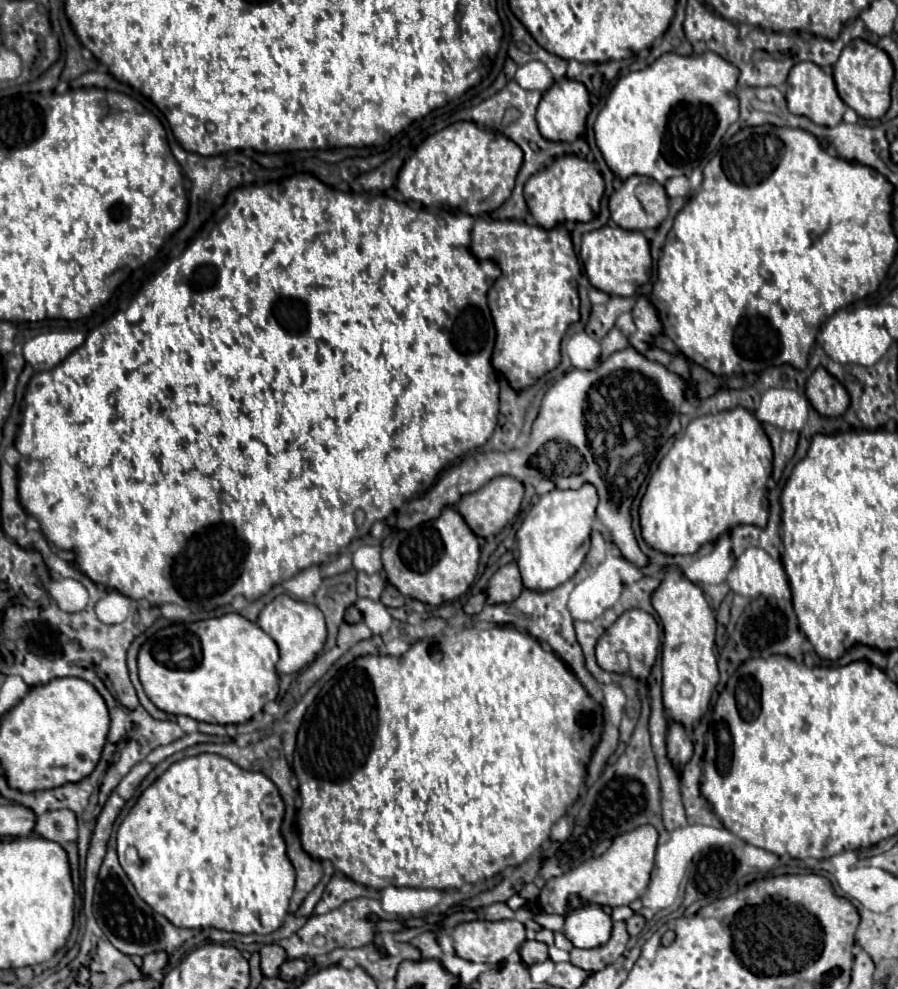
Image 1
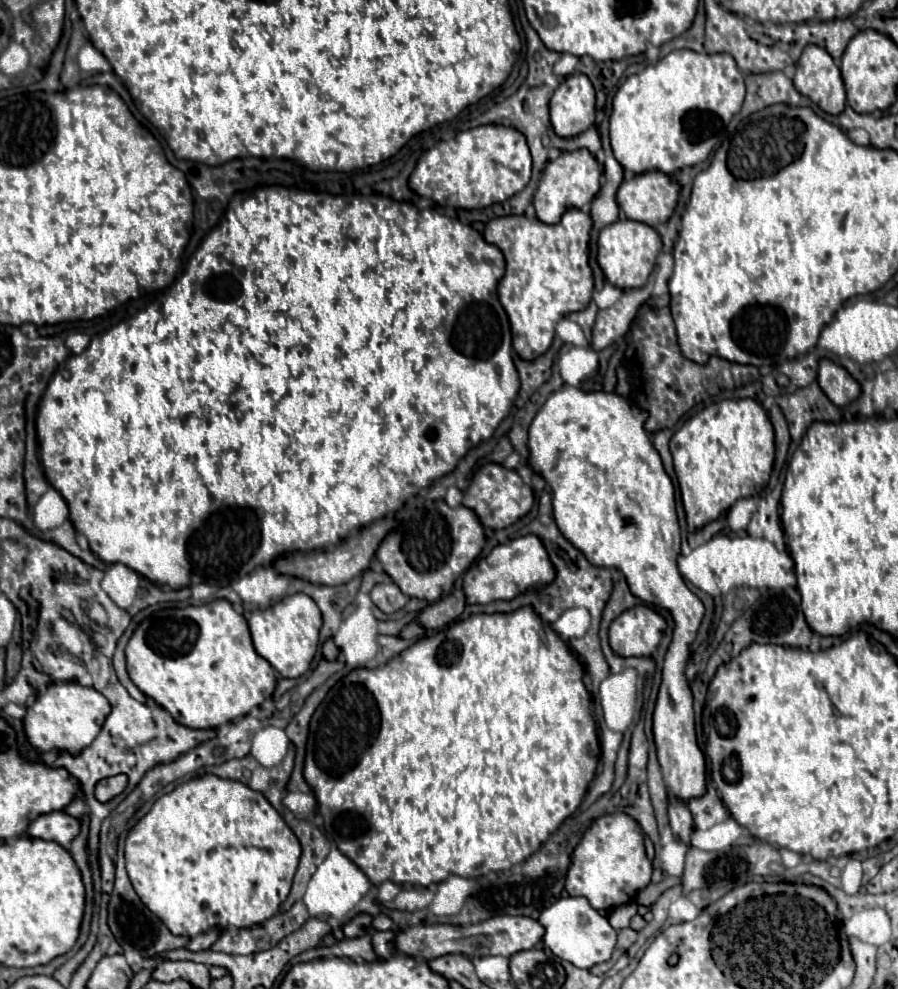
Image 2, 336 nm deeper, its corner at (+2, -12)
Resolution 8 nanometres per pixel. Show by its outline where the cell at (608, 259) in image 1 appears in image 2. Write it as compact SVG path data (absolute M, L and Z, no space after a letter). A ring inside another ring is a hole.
M622 219L602 229L598 237L598 265L602 267L606 279L612 285L622 289L642 287L654 269L660 249L662 249L662 239L654 227L642 225L640 221Z

